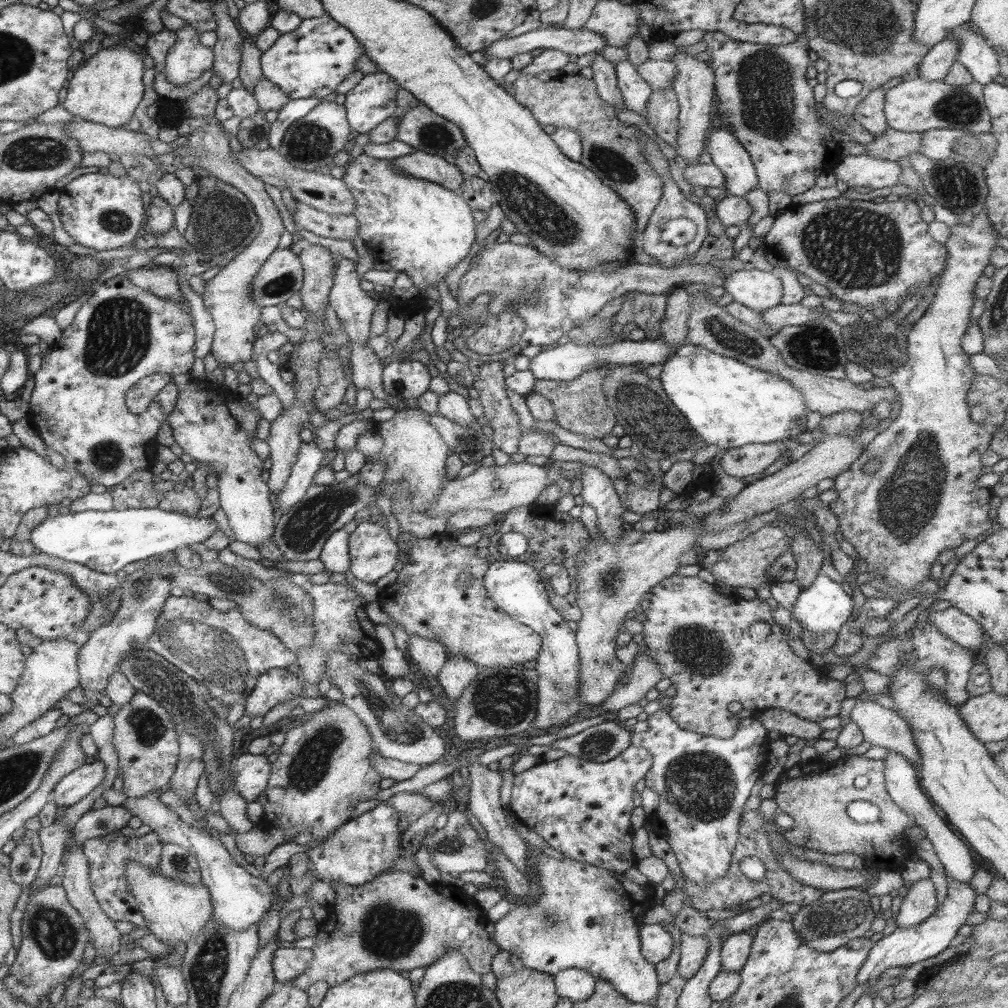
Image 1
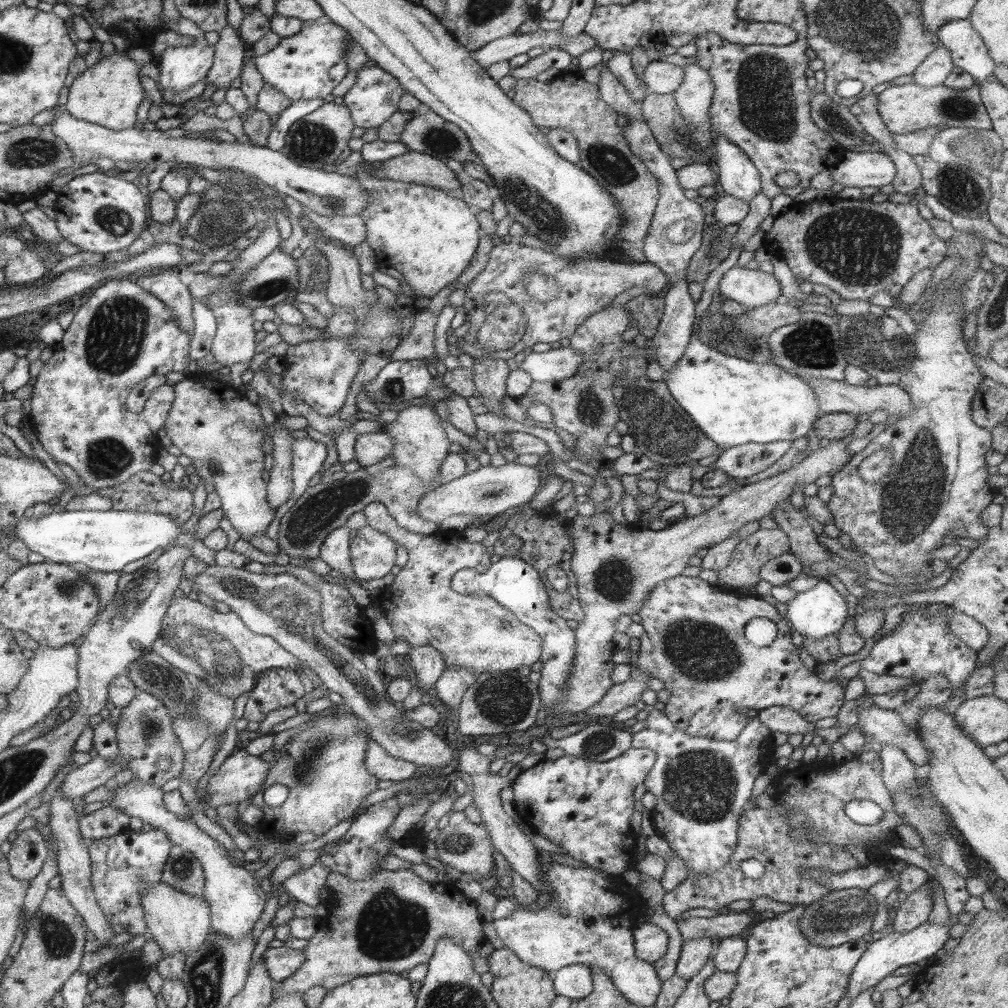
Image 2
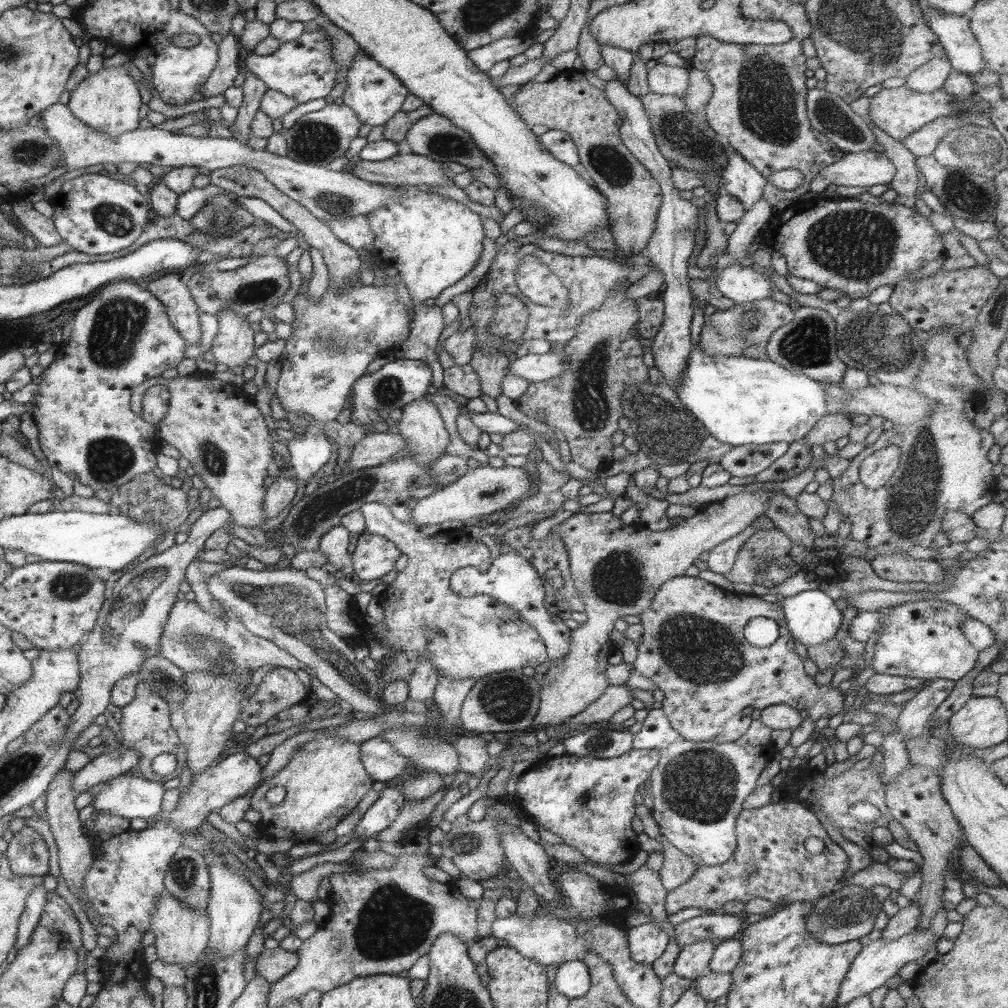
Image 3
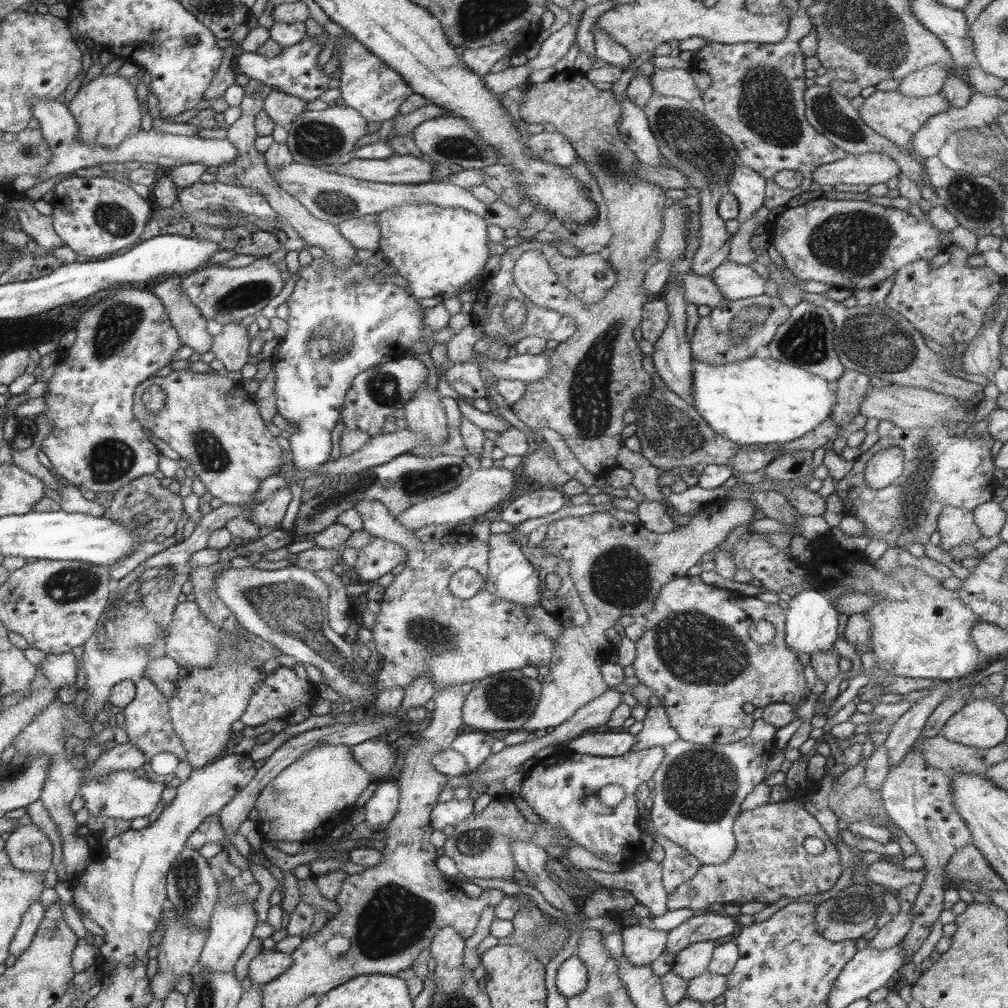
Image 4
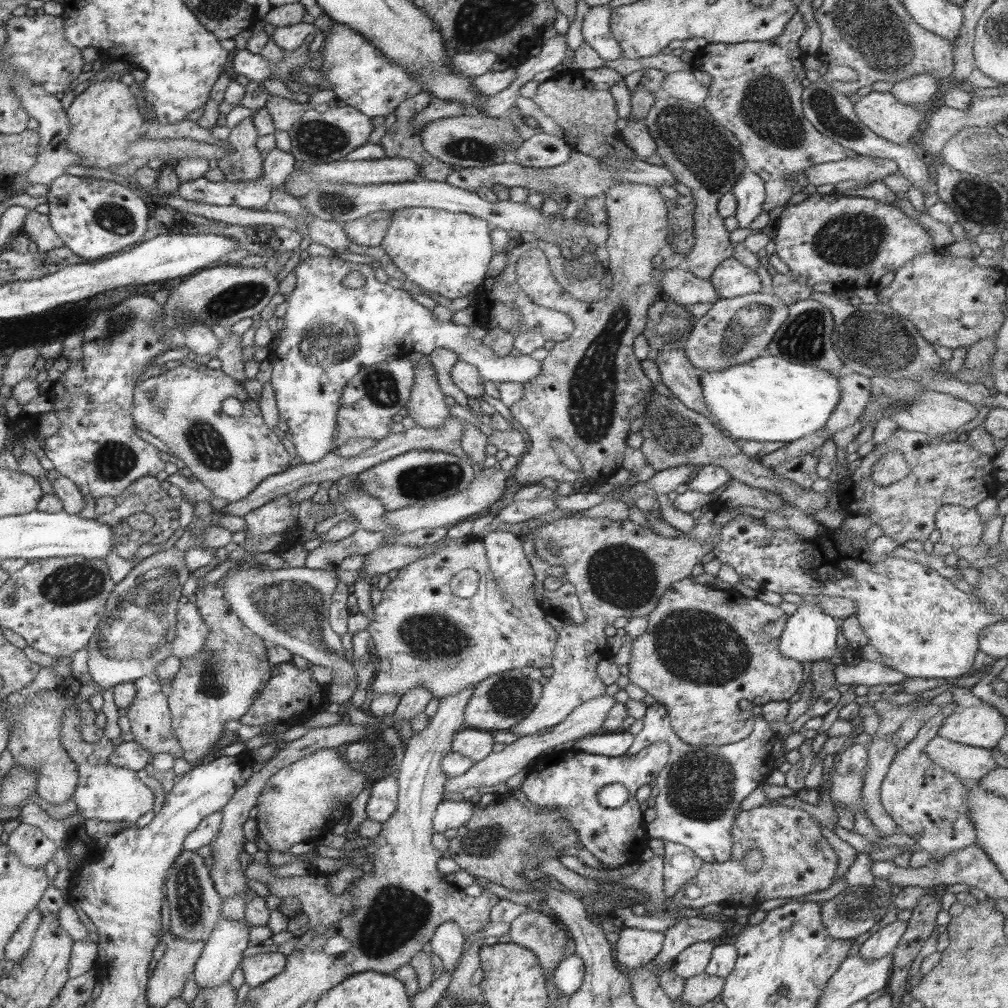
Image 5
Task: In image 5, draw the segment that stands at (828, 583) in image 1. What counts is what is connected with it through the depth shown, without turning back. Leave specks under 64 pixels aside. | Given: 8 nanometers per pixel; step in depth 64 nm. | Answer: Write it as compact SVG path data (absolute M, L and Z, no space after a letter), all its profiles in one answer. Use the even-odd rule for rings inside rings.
M805 594L801 596L801 602L797 604L797 610L787 616L787 622L785 622L785 630L779 638L779 654L785 656L785 658L791 658L795 662L813 662L813 660L821 660L821 658L831 658L837 650L837 618L833 618L831 614L823 612L819 600L819 596L815 594Z

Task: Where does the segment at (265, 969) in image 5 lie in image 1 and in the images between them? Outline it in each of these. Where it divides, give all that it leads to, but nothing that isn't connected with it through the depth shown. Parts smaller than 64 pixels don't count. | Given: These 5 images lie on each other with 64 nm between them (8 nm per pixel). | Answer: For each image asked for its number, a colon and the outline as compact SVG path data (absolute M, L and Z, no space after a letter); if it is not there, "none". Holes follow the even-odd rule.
1: M279 948L273 958L273 974L279 984L291 984L313 964L313 950L307 948Z
2: M269 948L263 952L263 958L267 960L267 974L275 984L279 986L281 982L287 982L293 978L301 966L307 962L307 954L303 950L291 950L291 948Z
3: M263 948L263 952L255 960L255 972L259 972L263 980L267 980L269 984L275 984L283 982L283 978L287 978L291 970L297 968L297 964L299 964L297 952L287 952L283 948L273 950Z
4: M263 950L249 962L249 980L251 984L267 986L269 982L275 982L275 978L281 978L289 968L293 966L293 956L273 950Z

